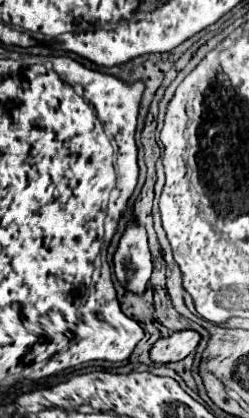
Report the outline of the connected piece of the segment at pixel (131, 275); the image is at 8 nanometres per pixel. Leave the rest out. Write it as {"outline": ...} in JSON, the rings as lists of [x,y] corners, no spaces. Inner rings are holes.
{"outline":[[[127,221],[125,225],[117,251],[113,255],[113,271],[117,281],[125,289],[137,295],[141,295],[147,289],[153,263],[147,247],[145,227],[139,225],[137,221]]]}

